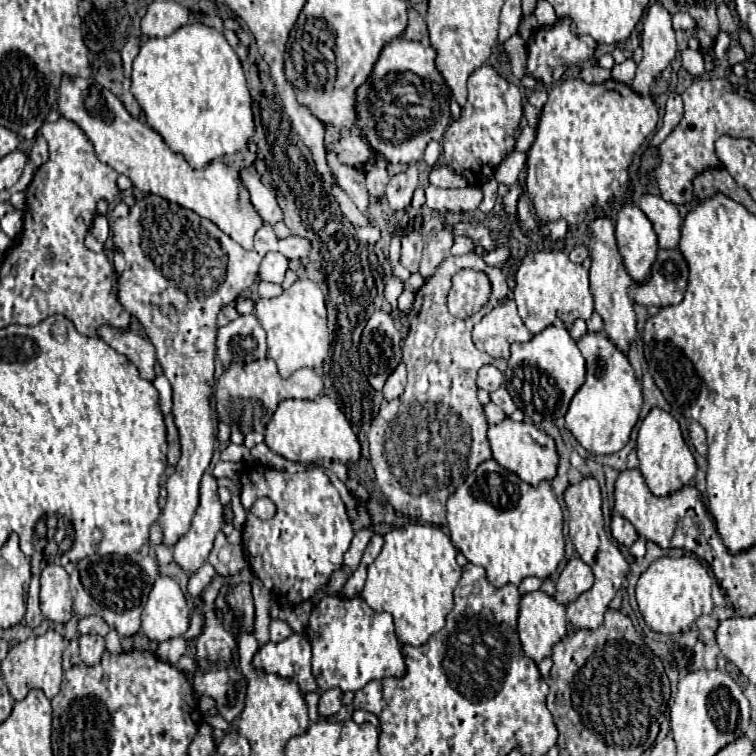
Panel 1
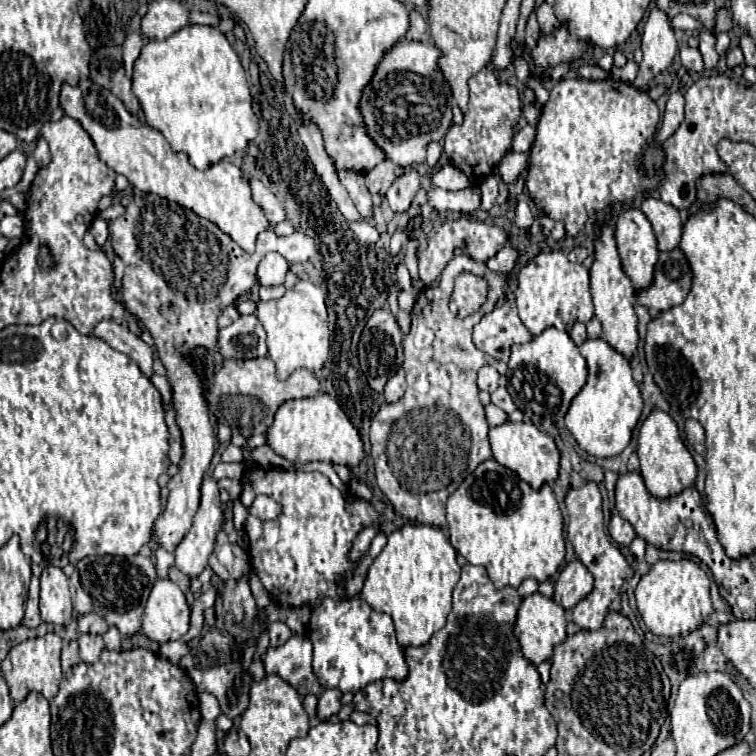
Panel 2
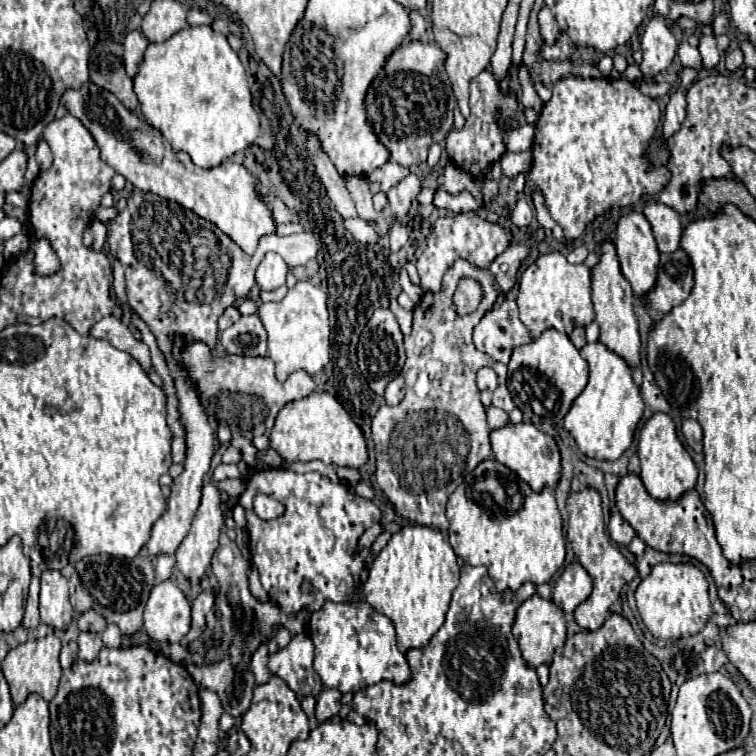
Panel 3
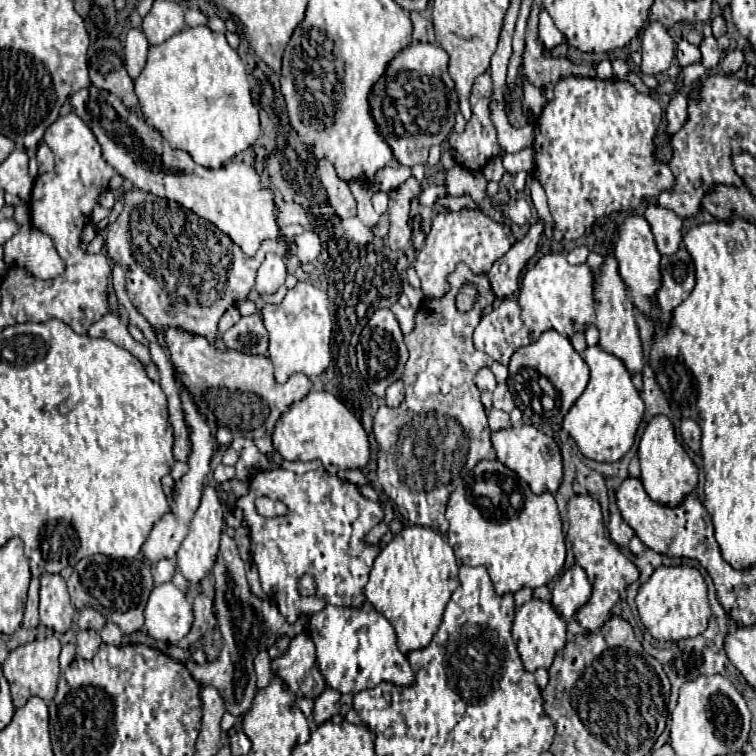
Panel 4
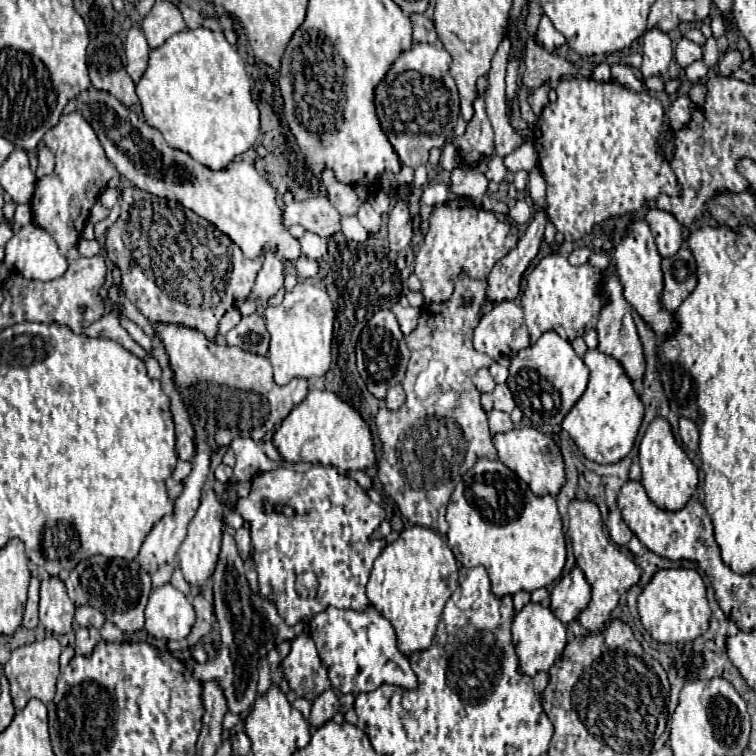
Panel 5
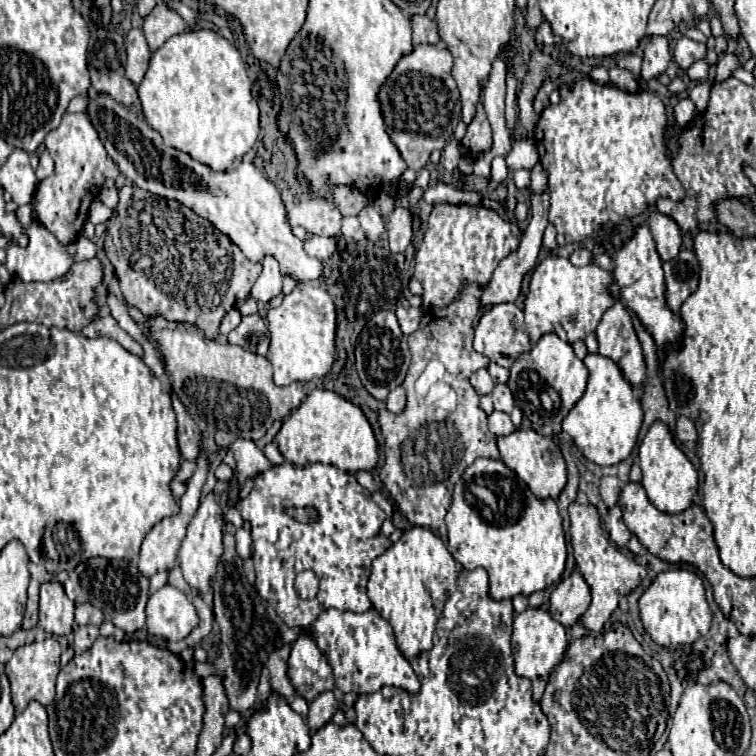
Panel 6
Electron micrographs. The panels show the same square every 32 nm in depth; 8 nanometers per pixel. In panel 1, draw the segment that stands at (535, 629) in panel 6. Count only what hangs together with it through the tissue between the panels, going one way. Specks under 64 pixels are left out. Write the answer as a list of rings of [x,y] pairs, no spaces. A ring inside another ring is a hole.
[[[540,590],[524,594],[522,602],[520,602],[516,630],[518,630],[524,654],[530,656],[536,664],[540,664],[546,656],[552,654],[552,646],[558,644],[566,636],[566,608]]]

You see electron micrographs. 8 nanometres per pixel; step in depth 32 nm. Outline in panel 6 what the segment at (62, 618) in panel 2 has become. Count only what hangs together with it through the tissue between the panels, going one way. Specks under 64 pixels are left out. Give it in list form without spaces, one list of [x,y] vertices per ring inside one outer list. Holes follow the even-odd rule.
[[[44,582],[40,588],[40,622],[38,626],[52,636],[68,636],[74,624],[74,602],[64,594],[62,584]]]

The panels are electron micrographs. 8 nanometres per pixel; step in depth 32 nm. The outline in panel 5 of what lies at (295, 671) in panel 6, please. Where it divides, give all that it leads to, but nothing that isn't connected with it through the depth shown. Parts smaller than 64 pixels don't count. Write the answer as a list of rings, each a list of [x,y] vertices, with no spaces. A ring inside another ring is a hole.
[[[300,634],[292,640],[290,654],[284,660],[284,678],[288,680],[292,692],[300,698],[314,700],[324,690],[332,688],[328,678],[328,668],[322,664],[322,658],[314,642],[308,642],[308,634]]]

